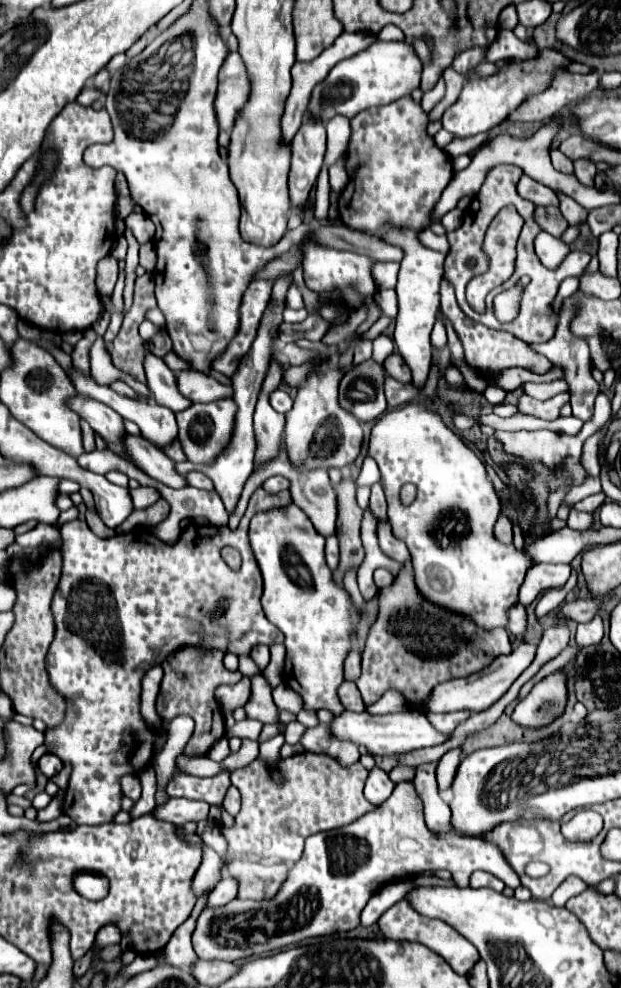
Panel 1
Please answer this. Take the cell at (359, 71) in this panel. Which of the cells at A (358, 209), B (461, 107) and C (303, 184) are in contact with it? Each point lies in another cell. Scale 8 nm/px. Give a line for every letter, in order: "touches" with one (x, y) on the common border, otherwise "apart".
A: touches (379, 106)
B: apart
C: touches (315, 121)

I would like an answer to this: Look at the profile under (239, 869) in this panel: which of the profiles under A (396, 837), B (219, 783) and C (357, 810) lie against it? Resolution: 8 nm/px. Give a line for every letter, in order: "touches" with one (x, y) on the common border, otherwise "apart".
A: touches (269, 898)
B: apart
C: touches (264, 860)

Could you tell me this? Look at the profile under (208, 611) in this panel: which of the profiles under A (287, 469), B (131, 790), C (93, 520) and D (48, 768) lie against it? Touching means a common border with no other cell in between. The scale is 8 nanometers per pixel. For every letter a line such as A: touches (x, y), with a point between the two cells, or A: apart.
A: touches (244, 511)
B: touches (120, 779)
C: touches (97, 534)
D: touches (57, 756)

